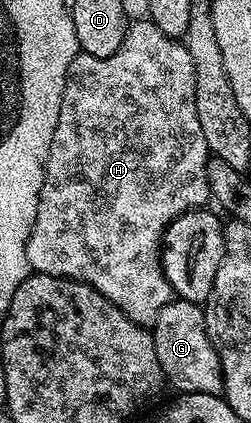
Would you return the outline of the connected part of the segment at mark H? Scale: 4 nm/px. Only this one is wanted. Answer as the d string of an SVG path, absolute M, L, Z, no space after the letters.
M148 18L137 20L134 24L132 21L126 27L123 42L119 50L115 50L115 54L107 58L79 54L74 58L69 73L65 75L65 93L61 99L55 138L51 138L51 150L47 154L39 210L27 242L27 258L30 269L34 273L42 272L48 276L62 276L68 280L83 282L99 290L103 298L115 302L115 306L119 306L119 310L123 310L123 314L127 314L131 322L146 326L152 326L156 322L163 306L167 306L175 298L173 288L167 282L161 265L163 234L172 220L179 218L185 212L193 211L194 208L208 205L211 200L207 182L207 161L210 160L211 153L203 138L203 130L199 127L199 114L195 114L196 85L195 66L184 43L180 39L163 34L163 30L159 30L159 26L155 26Z

